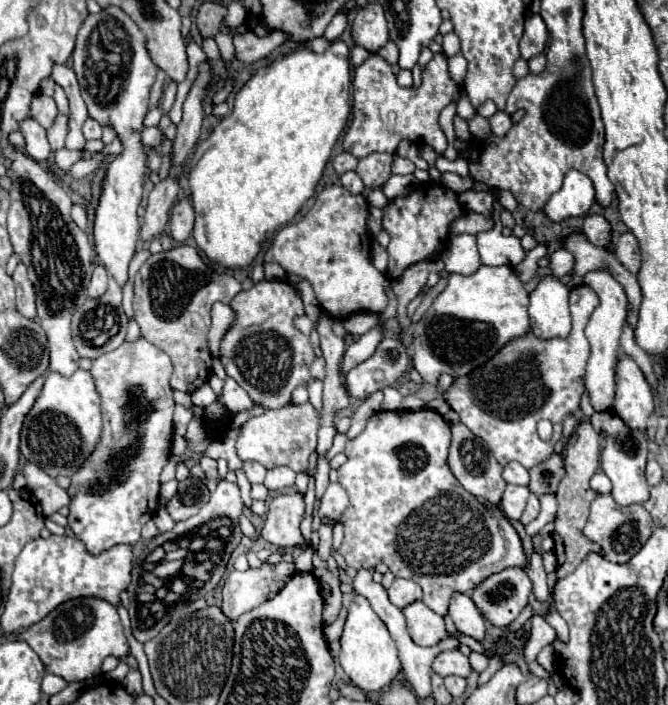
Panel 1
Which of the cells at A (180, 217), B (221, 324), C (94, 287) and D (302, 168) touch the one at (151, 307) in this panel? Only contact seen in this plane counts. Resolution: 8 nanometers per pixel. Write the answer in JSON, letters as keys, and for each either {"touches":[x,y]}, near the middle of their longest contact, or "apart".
{"A":{"touches":[179,244]},"B":{"touches":[210,325]},"C":"apart","D":{"touches":[201,253]}}

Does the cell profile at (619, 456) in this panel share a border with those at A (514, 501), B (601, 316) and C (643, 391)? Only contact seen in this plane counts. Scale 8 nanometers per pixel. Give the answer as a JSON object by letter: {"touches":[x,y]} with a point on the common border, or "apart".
{"A":"apart","B":{"touches":[604,411]},"C":{"touches":[625,423]}}

